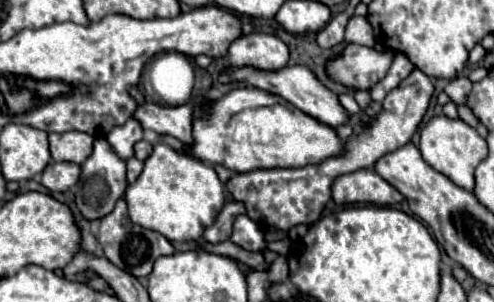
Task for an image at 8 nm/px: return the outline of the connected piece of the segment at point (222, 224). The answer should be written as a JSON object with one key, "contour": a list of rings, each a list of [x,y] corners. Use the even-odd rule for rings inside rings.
{"contour":[[[238,201],[226,203],[224,209],[218,213],[216,221],[214,221],[208,229],[204,229],[204,235],[202,235],[202,237],[204,237],[208,243],[220,243],[220,241],[230,239],[232,223],[234,223],[236,215],[240,215],[240,213],[244,213],[244,211],[246,211],[244,205],[238,203]]]}

